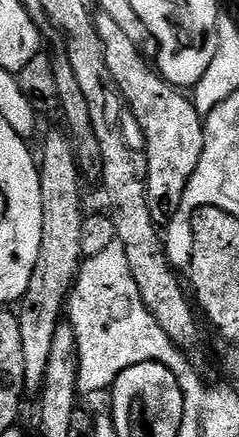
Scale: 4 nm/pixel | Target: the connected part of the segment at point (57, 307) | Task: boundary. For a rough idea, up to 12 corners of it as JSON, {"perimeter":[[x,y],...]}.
{"perimeter":[[69,137],[40,154],[40,253],[18,304],[26,394],[81,270],[80,173]]}

